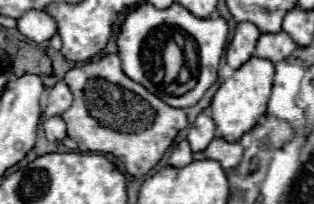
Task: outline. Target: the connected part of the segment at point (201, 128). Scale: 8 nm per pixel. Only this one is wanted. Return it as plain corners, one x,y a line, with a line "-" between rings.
203,112
195,120
195,124
189,128
189,134
187,134
191,152
203,152
213,138
215,138
215,124
213,124
209,112

